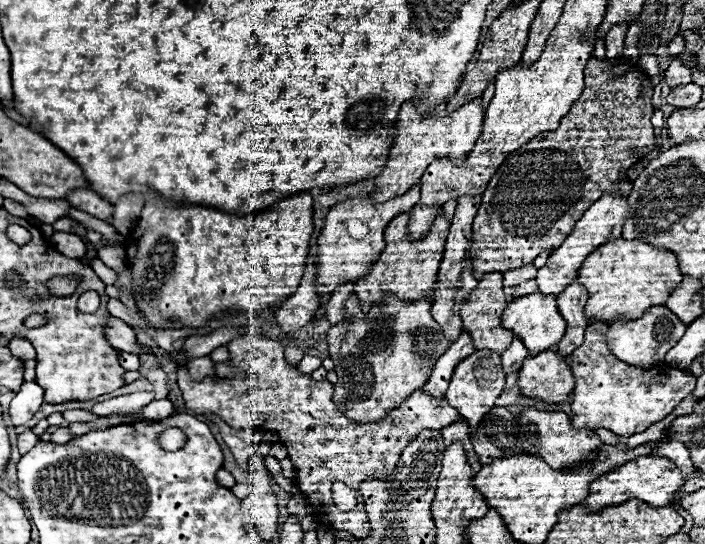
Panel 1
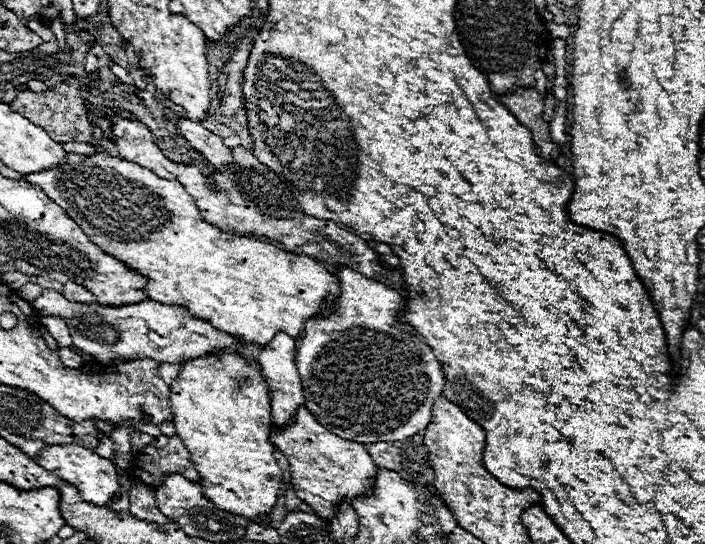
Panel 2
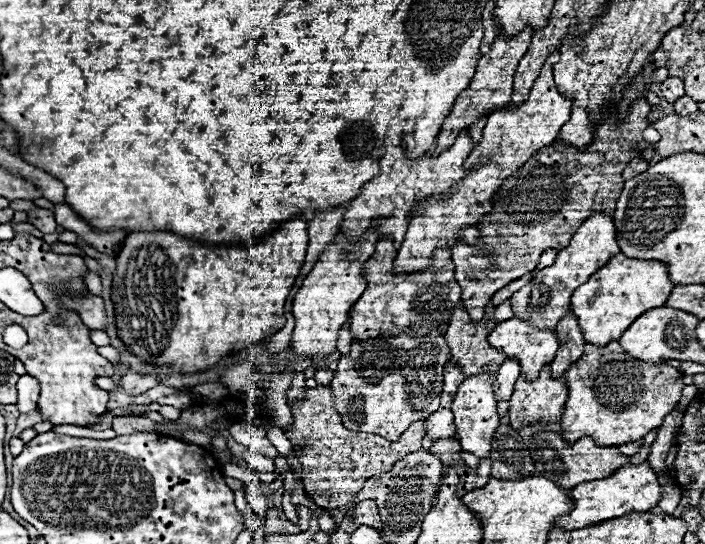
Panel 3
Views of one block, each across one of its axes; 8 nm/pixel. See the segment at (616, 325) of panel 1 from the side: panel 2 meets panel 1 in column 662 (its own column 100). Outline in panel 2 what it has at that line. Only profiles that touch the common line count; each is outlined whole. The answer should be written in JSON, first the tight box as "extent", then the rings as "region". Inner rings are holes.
{"extent":[32,290,240,364],"region":[[[44,290],[32,302],[32,306],[42,316],[56,314],[64,318],[70,324],[72,344],[80,348],[82,352],[96,356],[100,362],[108,362],[108,364],[120,364],[120,362],[130,362],[138,358],[152,358],[158,362],[176,364],[176,362],[204,356],[214,348],[224,350],[240,342],[236,336],[228,332],[214,330],[210,322],[190,316],[186,306],[158,304],[158,302],[152,302],[150,298],[138,304],[108,308],[108,306],[98,306],[98,304],[70,302],[56,290]]]}

